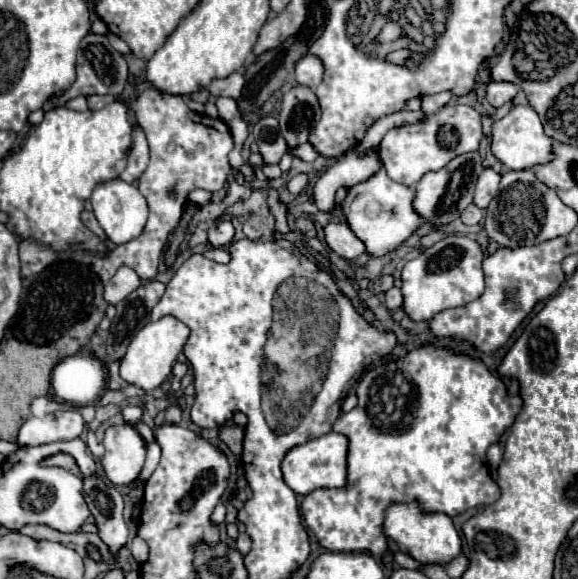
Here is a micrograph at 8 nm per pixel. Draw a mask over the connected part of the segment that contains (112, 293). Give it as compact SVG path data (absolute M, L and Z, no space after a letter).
M121 267L107 283L105 283L105 301L111 305L117 305L123 301L129 293L133 293L141 285L141 279L137 273L129 267Z

